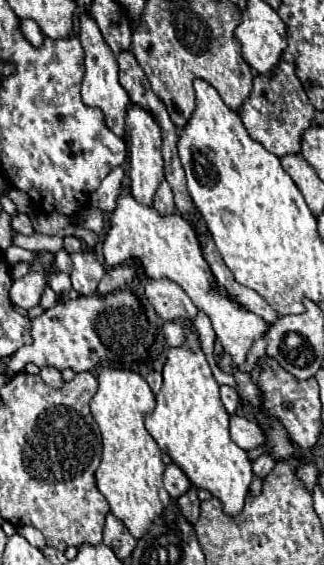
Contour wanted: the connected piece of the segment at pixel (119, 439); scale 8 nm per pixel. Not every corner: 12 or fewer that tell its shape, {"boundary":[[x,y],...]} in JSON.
{"boundary":[[101,368],[97,486],[135,538],[171,502],[145,378]]}

